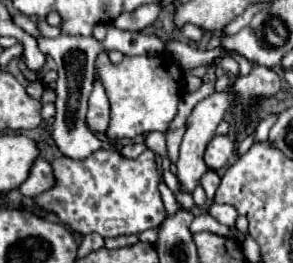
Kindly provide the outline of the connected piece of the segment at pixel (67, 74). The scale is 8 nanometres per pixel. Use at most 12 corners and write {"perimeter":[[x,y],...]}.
{"perimeter":[[36,37],[58,65],[52,137],[70,159],[114,149],[92,135],[86,103],[102,43]]}

